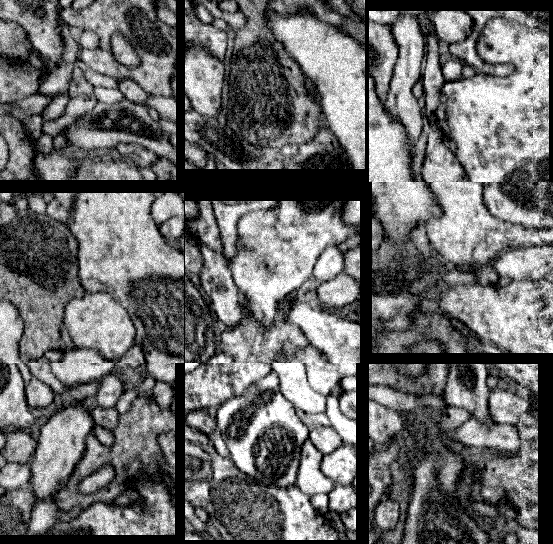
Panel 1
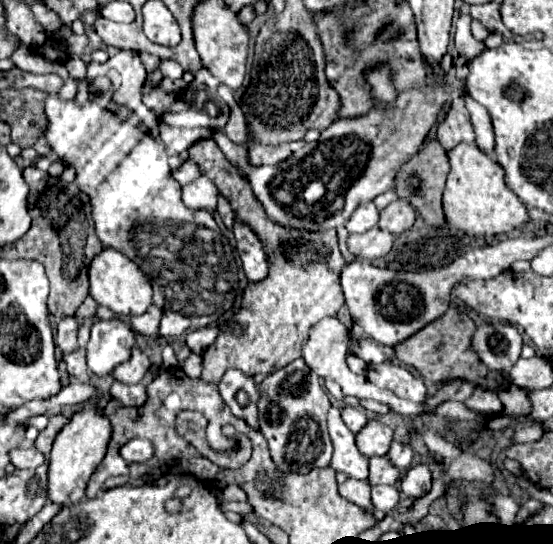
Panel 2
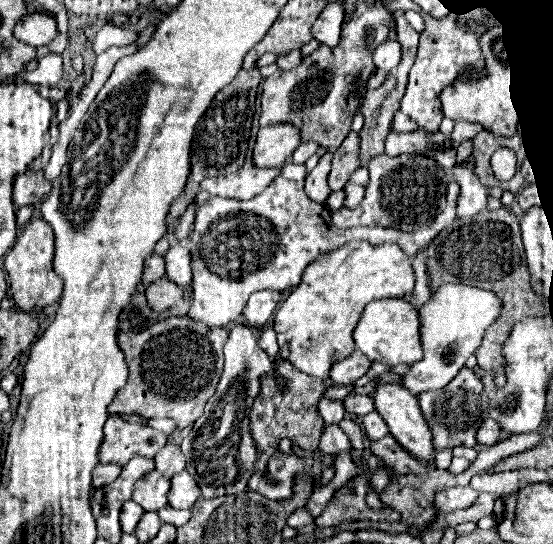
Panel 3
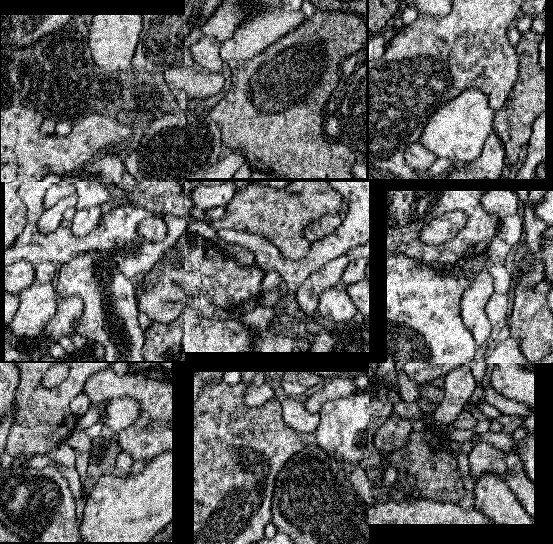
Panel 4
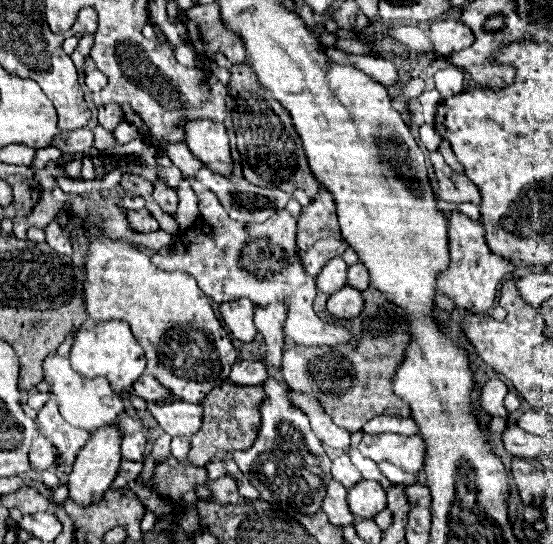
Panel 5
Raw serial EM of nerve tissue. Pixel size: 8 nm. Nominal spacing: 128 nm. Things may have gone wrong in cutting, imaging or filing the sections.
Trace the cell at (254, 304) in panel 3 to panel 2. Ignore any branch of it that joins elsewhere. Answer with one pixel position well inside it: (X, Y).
(254, 263)

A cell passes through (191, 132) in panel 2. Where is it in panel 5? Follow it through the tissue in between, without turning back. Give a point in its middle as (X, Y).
(131, 183)

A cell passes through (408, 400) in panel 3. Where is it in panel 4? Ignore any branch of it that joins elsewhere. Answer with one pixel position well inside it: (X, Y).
(492, 497)

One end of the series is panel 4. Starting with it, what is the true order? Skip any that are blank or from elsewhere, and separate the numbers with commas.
4, 2, 1, 5, 3

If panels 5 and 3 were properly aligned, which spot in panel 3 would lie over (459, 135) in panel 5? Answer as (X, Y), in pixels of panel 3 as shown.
(40, 131)

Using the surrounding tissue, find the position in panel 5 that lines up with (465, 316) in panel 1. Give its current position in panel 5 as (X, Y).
(467, 349)

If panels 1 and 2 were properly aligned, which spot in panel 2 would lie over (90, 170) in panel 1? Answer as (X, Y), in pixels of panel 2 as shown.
(123, 141)

